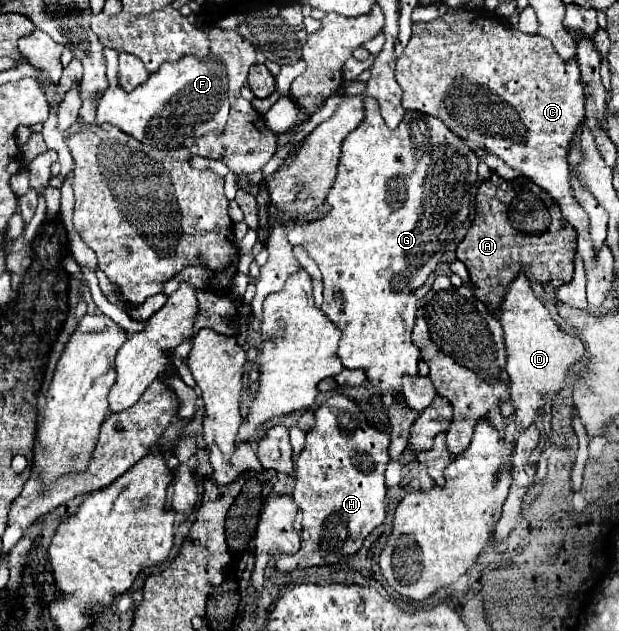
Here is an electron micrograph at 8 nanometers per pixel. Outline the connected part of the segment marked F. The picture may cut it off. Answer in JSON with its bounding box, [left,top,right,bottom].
[97,47,229,150]

